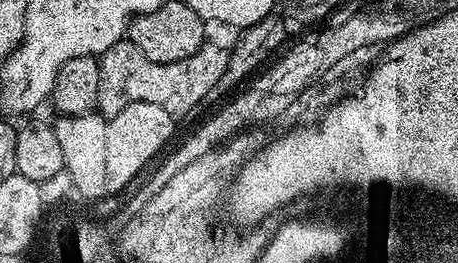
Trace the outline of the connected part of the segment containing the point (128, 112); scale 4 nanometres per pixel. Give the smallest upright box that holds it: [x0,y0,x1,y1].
[105,102,173,191]

